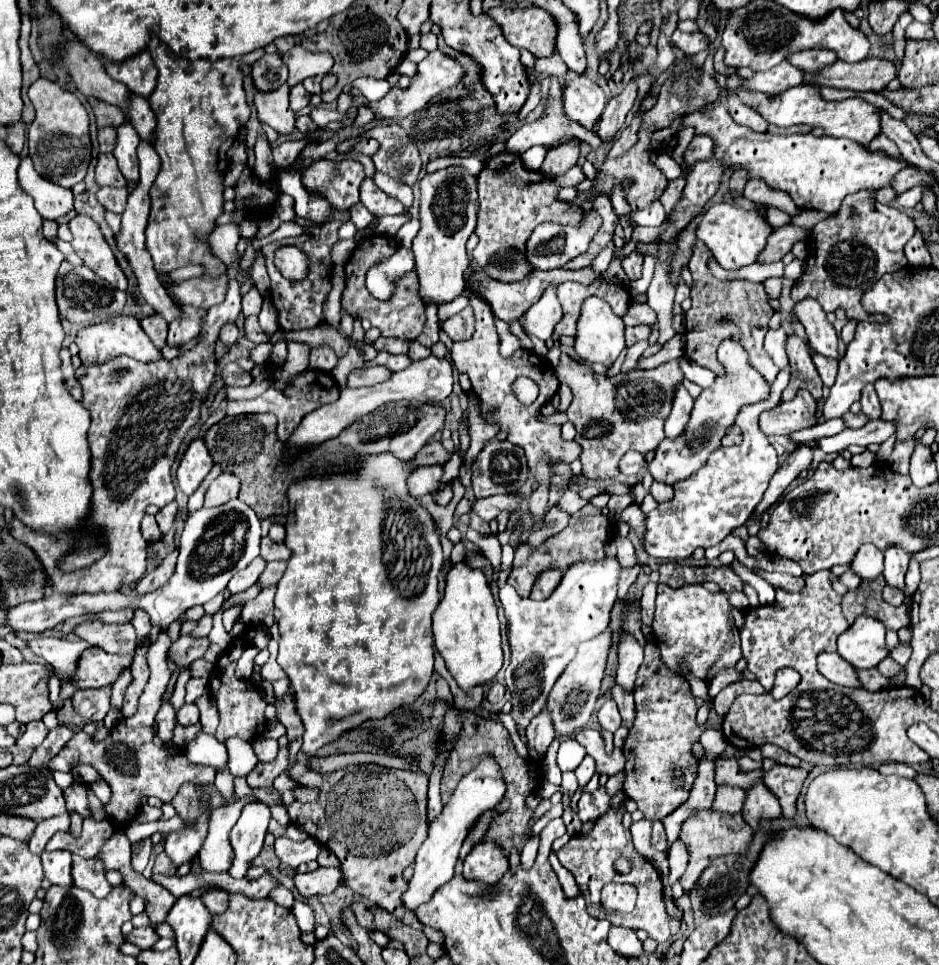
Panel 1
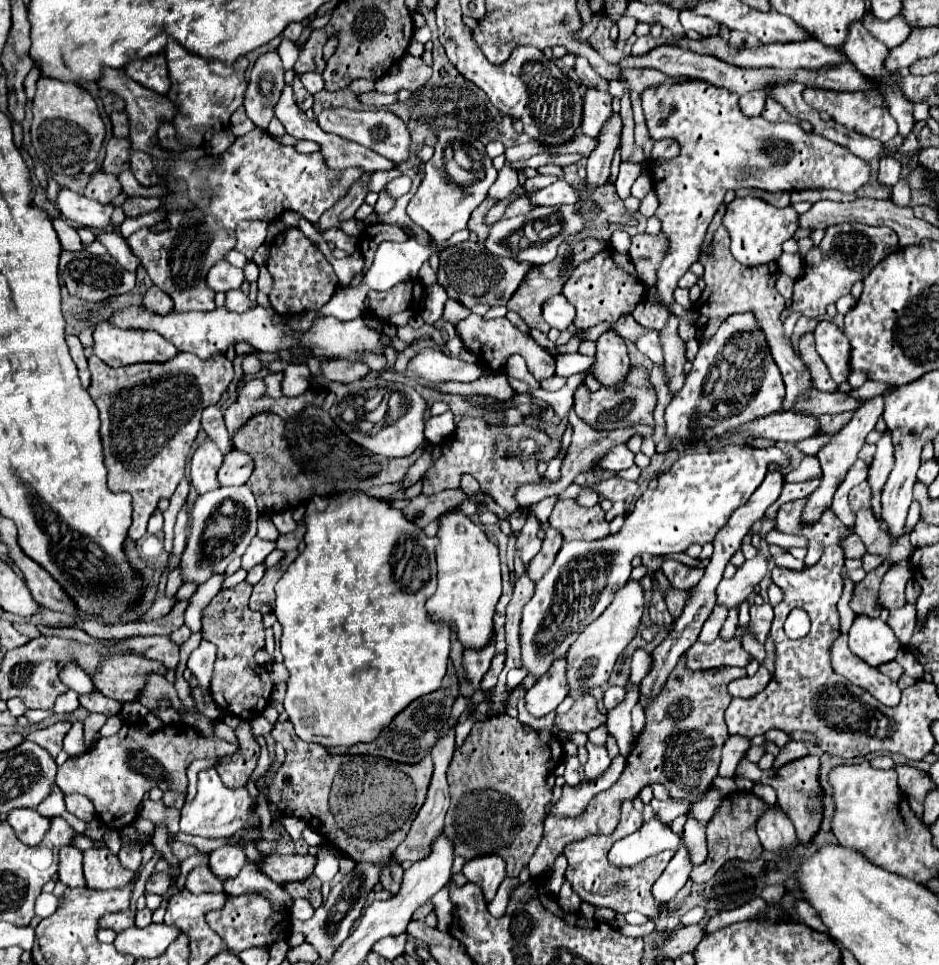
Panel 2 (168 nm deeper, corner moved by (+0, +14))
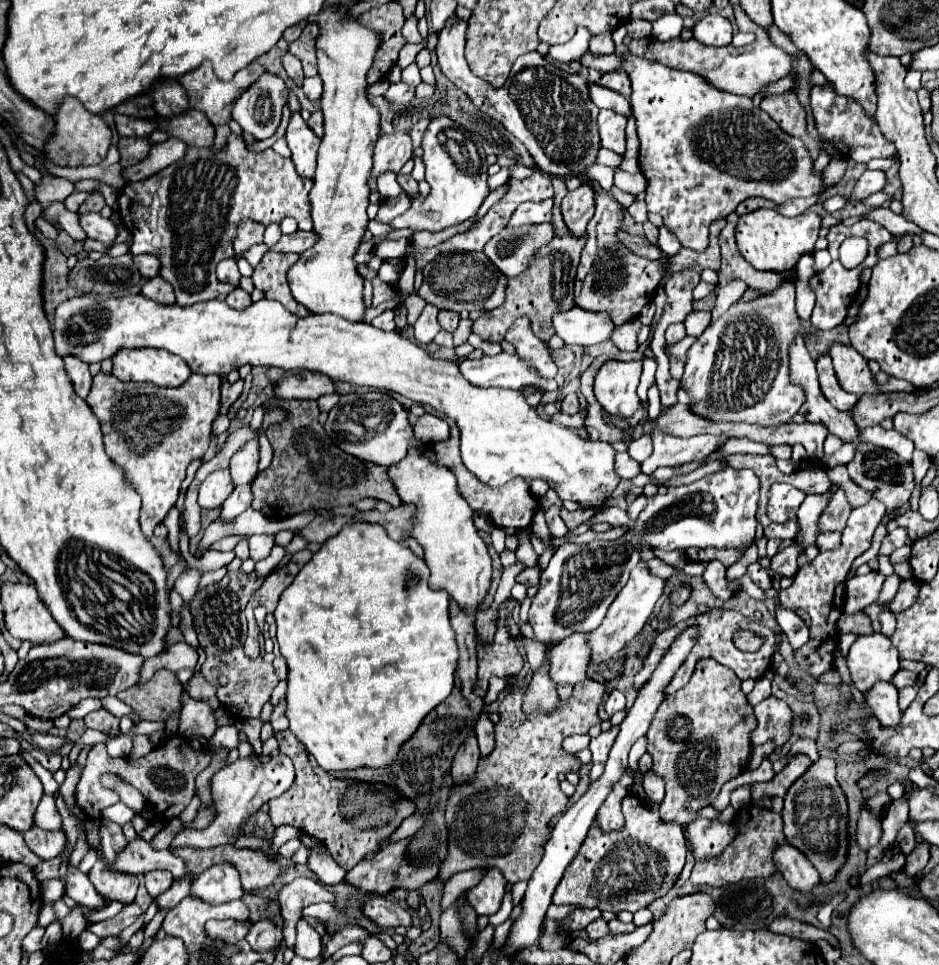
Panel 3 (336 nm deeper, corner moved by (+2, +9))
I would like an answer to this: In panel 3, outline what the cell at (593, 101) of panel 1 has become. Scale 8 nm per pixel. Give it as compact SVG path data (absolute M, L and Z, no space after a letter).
M603 109L599 113L599 135L601 135L601 145L623 155L625 153L625 125L627 119L623 115L617 115L615 111Z

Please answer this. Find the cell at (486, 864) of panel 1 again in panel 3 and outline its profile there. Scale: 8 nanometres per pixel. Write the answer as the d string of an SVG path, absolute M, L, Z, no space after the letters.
M489 871L481 883L467 891L467 899L477 915L493 915L499 911L505 895L505 879L499 871Z

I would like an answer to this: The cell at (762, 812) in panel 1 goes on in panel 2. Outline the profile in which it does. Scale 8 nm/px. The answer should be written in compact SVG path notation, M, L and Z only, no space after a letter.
M779 804L769 806L757 820L757 834L761 844L779 854L781 848L797 844L797 836L795 836L795 828L789 822L789 816L785 812L781 812Z

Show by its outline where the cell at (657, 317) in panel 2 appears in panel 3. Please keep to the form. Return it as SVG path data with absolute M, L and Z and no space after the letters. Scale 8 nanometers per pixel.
M673 323L673 325L669 325L665 335L667 335L667 345L675 345L675 343L679 343L687 335L687 331L685 331L683 323Z

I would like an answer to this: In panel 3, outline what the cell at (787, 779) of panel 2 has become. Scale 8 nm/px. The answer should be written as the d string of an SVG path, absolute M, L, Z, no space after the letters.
M819 759L791 785L785 795L783 821L787 843L799 849L813 863L825 883L833 881L839 869L845 865L849 851L849 805L835 779L835 759Z

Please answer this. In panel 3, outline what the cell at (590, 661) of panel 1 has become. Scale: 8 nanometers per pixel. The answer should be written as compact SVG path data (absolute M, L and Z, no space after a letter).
M641 561L633 571L631 571L631 577L627 581L627 585L621 589L621 593L617 595L617 599L611 603L603 623L591 631L589 635L589 645L591 645L591 659L595 663L601 663L601 661L607 661L609 657L613 657L615 653L619 653L641 629L643 625L647 623L649 615L653 613L653 607L655 603L659 601L659 597L663 595L663 589L665 589L665 579L661 577L655 577L651 575L649 571L649 565L645 561Z

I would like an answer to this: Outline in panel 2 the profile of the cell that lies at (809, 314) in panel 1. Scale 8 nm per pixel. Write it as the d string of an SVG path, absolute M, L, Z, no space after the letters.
M819 320L813 334L815 334L817 352L827 364L831 378L837 384L845 382L849 376L847 362L849 362L849 350L851 350L849 342L845 340L845 334L837 328L833 320Z

